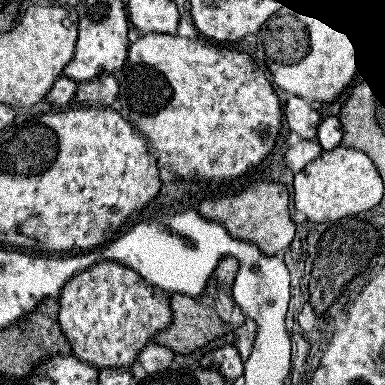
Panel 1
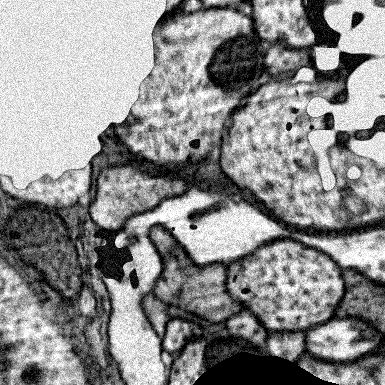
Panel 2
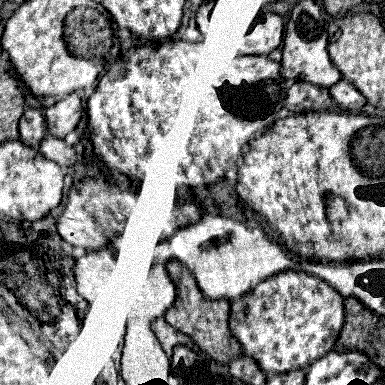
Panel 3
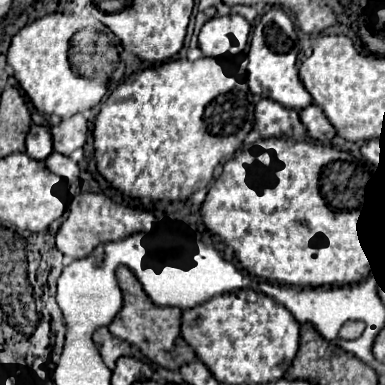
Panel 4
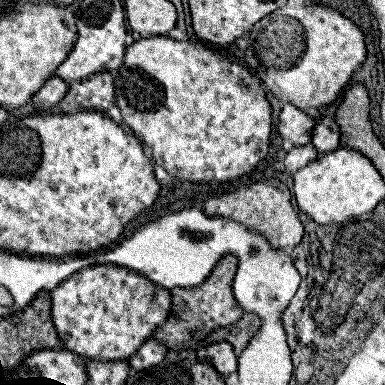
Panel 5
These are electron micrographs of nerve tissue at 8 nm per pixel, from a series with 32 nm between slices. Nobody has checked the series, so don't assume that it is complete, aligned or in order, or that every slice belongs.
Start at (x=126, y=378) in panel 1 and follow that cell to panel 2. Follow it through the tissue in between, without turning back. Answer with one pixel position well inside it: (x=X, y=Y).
(x=285, y=346)

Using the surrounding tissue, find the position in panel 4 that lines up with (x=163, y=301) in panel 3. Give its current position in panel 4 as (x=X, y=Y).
(x=109, y=309)

